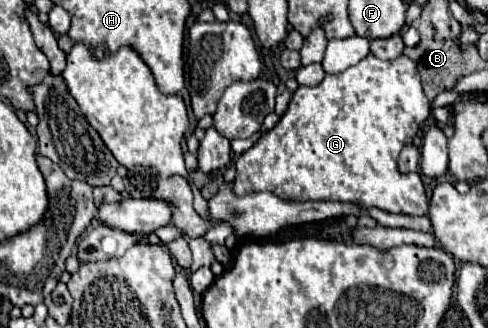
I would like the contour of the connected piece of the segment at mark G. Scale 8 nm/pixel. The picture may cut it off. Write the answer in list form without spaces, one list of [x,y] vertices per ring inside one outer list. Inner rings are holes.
[[[369,53],[357,65],[337,75],[325,75],[317,87],[299,87],[279,123],[263,133],[255,147],[237,161],[233,191],[237,195],[271,191],[287,201],[341,201],[377,207],[387,213],[427,215],[429,201],[419,175],[403,175],[397,169],[399,151],[415,137],[419,125],[429,117],[429,99],[423,93],[415,63],[407,55],[383,61]]]

